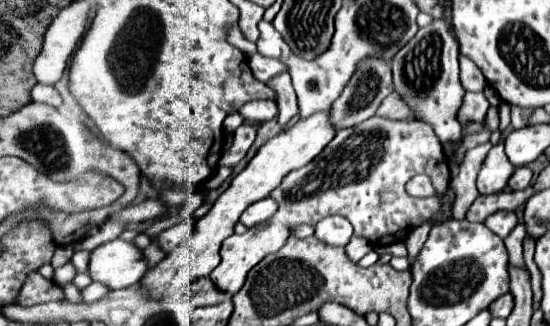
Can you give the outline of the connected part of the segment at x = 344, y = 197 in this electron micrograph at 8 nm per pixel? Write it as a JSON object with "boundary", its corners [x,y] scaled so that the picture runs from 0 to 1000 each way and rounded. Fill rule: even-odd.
{"boundary":[[[678,356],[649,387],[616,399],[565,503],[525,528],[511,571],[493,589],[493,607],[504,613],[507,632],[504,650],[489,675],[453,699],[445,718],[413,730],[402,755],[402,804],[380,853],[391,859],[391,877],[405,896],[431,902],[445,871],[449,834],[485,779],[507,773],[533,718],[533,699],[547,687],[573,693],[580,675],[605,656],[631,669],[642,693],[642,718],[664,730],[675,755],[736,742],[762,687],[798,650],[802,601],[813,589],[816,558],[816,491],[780,380],[736,368],[715,374]],[[755,534],[776,534],[784,546],[791,601],[751,607],[736,589],[736,564]]]}

